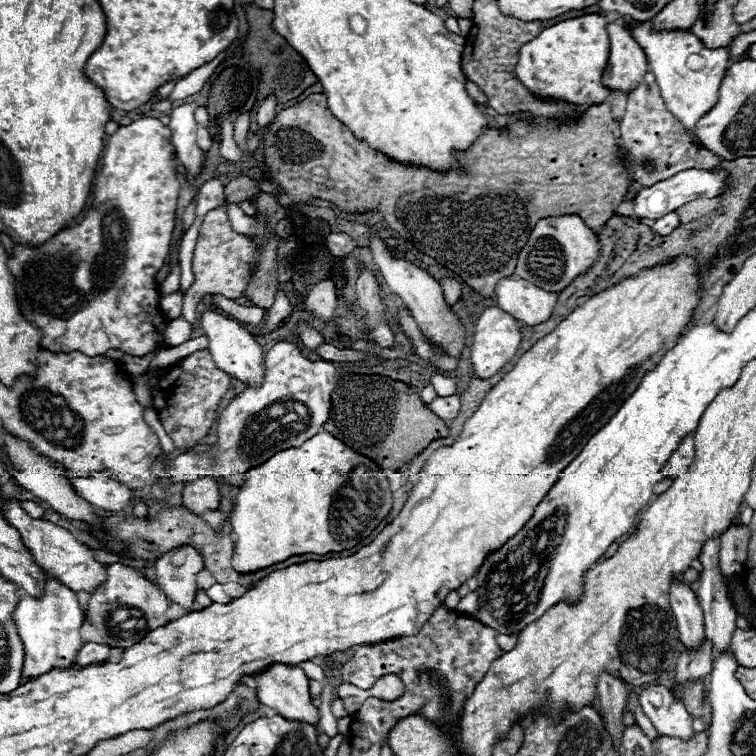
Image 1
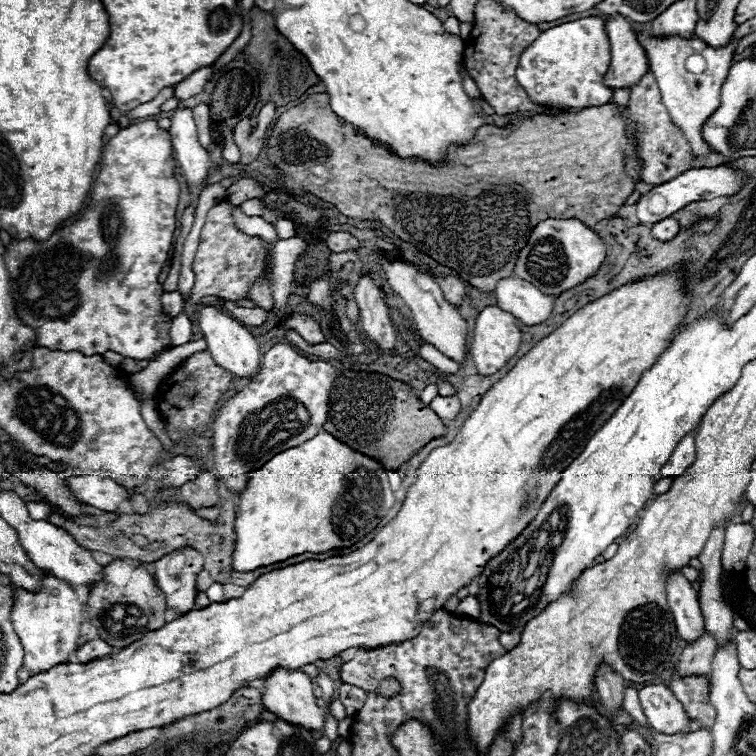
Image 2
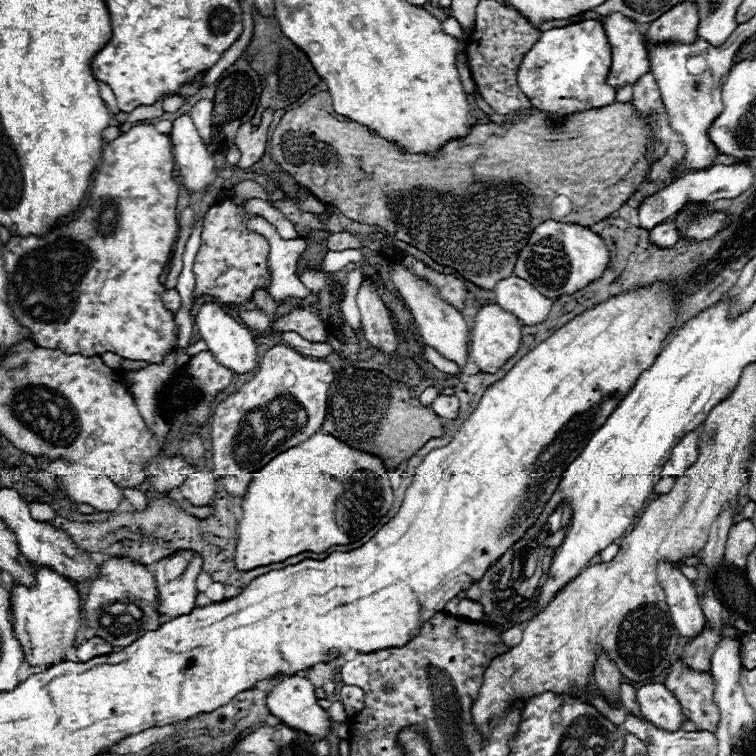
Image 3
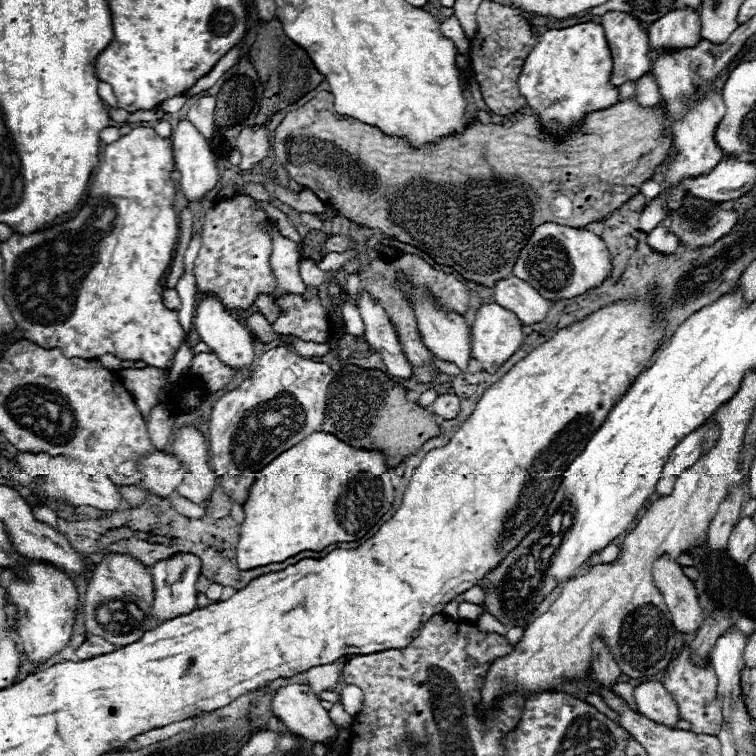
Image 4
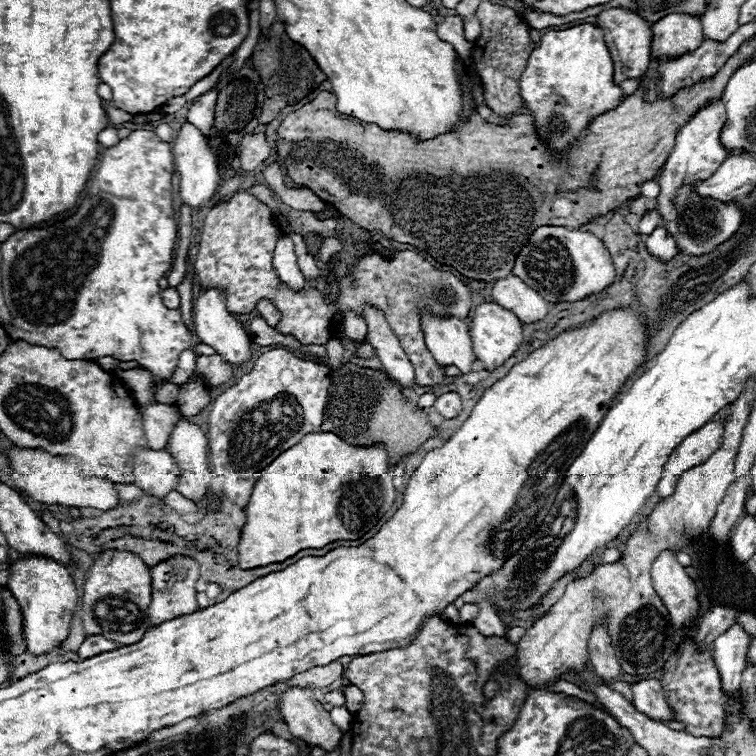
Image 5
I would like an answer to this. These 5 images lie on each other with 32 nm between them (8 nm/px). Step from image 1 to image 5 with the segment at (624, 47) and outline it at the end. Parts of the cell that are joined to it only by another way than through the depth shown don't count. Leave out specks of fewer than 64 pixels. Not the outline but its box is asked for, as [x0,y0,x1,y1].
[596,8,652,84]

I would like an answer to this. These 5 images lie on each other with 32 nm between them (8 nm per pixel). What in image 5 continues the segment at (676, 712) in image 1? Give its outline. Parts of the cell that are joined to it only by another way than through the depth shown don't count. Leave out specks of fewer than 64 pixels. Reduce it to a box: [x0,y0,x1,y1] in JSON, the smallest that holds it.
[630,680,672,720]

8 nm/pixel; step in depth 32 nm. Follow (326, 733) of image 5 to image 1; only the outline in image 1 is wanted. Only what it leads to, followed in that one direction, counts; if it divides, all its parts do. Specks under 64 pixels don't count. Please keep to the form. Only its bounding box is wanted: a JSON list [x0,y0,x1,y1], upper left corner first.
[254,664,320,726]

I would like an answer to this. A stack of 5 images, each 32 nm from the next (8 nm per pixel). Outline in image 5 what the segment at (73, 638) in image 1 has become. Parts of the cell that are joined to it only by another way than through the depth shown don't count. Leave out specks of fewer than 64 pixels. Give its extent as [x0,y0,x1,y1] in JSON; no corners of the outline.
[8,554,78,654]

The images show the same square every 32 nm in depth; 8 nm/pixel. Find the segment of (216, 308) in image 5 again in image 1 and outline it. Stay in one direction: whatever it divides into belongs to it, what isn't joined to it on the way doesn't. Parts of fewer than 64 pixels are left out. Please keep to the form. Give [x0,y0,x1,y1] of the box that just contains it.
[200,310,264,386]

